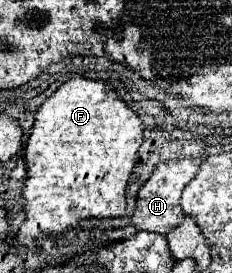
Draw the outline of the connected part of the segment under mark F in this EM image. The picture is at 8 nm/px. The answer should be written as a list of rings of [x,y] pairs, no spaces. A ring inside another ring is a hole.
[[[71,76],[69,80],[65,80],[57,92],[53,92],[37,110],[35,114],[35,124],[31,128],[31,134],[29,134],[29,140],[27,140],[27,146],[25,146],[25,164],[27,164],[27,182],[25,182],[25,190],[23,190],[23,208],[27,212],[27,218],[25,222],[21,224],[19,228],[19,244],[27,246],[27,248],[35,248],[37,246],[37,240],[41,236],[55,236],[55,234],[63,234],[65,230],[77,226],[81,220],[85,218],[117,218],[117,216],[125,216],[127,210],[125,210],[125,188],[127,188],[127,180],[129,180],[129,174],[135,166],[135,154],[139,150],[143,142],[143,124],[137,116],[135,110],[131,110],[123,100],[121,96],[115,92],[115,88],[107,82],[101,82],[101,80],[91,80],[91,78],[85,78],[85,76]]]

